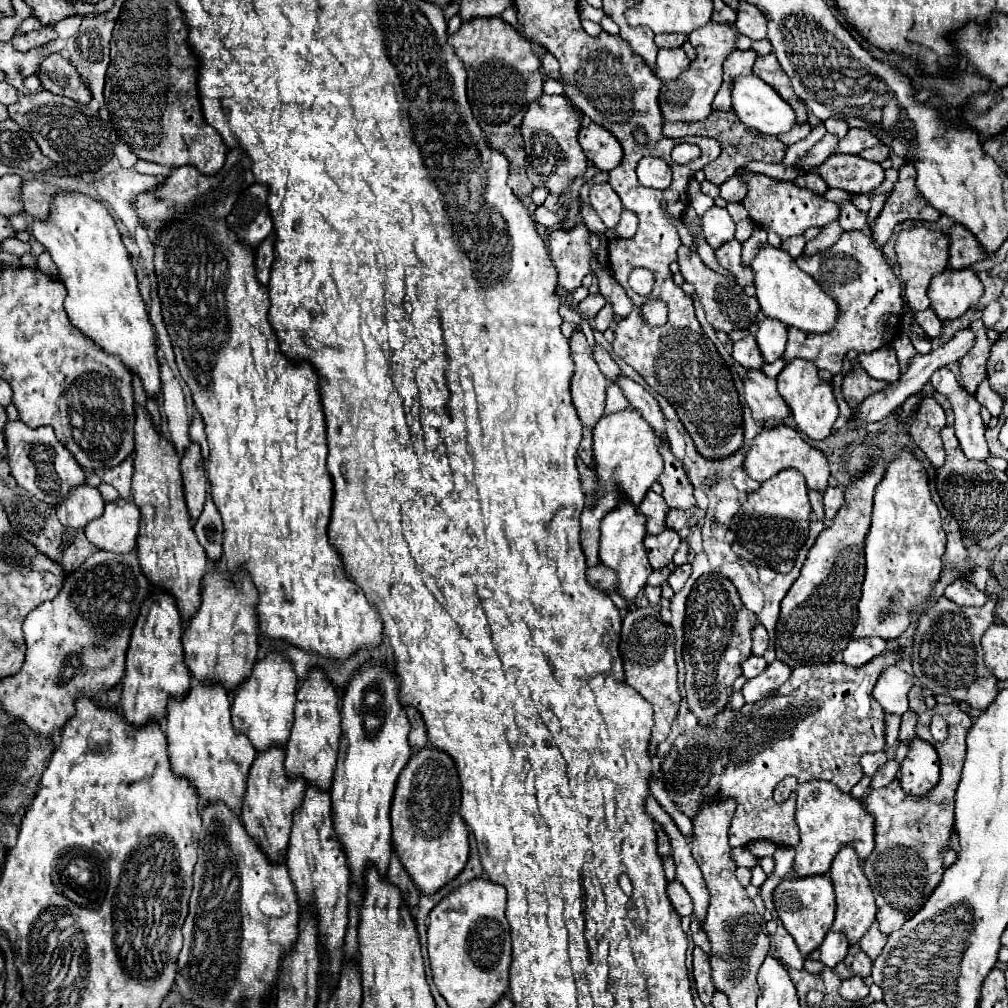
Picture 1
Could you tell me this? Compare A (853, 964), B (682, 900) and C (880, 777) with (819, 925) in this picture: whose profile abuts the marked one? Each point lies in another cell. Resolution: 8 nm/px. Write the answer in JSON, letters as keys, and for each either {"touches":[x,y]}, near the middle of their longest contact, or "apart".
{"A":"apart","B":"apart","C":"apart"}

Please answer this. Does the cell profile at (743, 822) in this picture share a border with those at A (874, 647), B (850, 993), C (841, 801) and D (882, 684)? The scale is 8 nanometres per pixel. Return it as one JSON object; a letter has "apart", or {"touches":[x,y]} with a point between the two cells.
{"A":{"touches":[863,663]},"B":"apart","C":{"touches":[829,782]},"D":{"touches":[874,687]}}

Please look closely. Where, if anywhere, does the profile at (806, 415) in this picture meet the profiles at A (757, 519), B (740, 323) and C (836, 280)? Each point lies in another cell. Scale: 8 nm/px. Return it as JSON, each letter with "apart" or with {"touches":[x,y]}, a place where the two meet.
{"A":"apart","B":"apart","C":{"touches":[805,359]}}

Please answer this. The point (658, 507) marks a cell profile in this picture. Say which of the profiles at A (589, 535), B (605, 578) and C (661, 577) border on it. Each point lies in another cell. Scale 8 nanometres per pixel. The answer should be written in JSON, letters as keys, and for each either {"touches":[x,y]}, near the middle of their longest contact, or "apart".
{"A":{"touches":[644,496]},"B":"apart","C":"apart"}

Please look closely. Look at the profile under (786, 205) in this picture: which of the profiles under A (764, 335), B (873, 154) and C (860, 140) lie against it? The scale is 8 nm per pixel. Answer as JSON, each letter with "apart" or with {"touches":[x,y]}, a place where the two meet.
{"A":"apart","B":"apart","C":"apart"}

